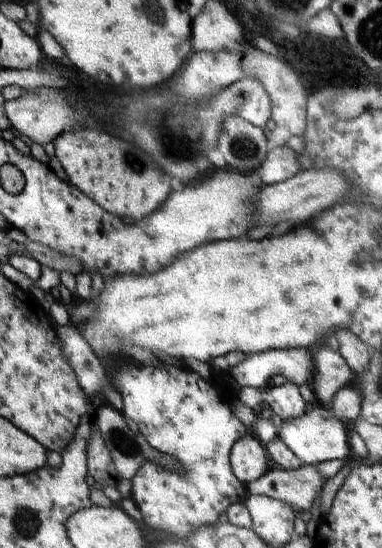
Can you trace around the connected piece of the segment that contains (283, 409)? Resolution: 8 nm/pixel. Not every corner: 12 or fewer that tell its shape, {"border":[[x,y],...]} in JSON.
{"border":[[289,381],[262,389],[262,402],[282,421],[310,408]]}

